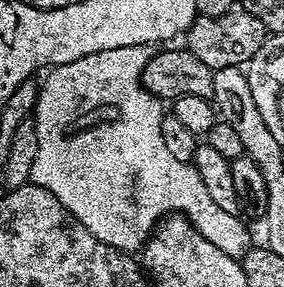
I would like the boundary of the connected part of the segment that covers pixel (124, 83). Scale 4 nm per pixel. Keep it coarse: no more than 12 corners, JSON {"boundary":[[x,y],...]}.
{"boundary":[[150,46],[53,67],[30,182],[101,242],[141,251],[181,212],[252,246],[164,145]]}

